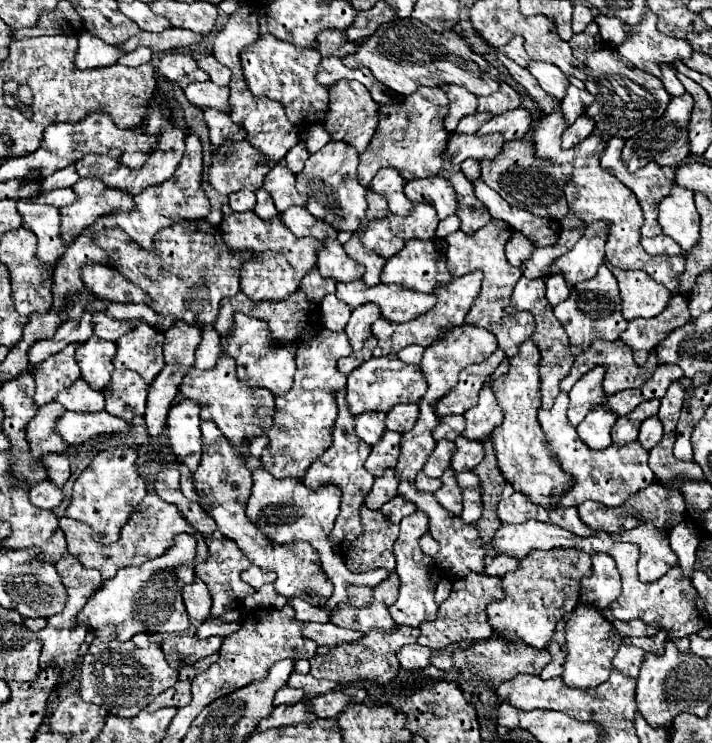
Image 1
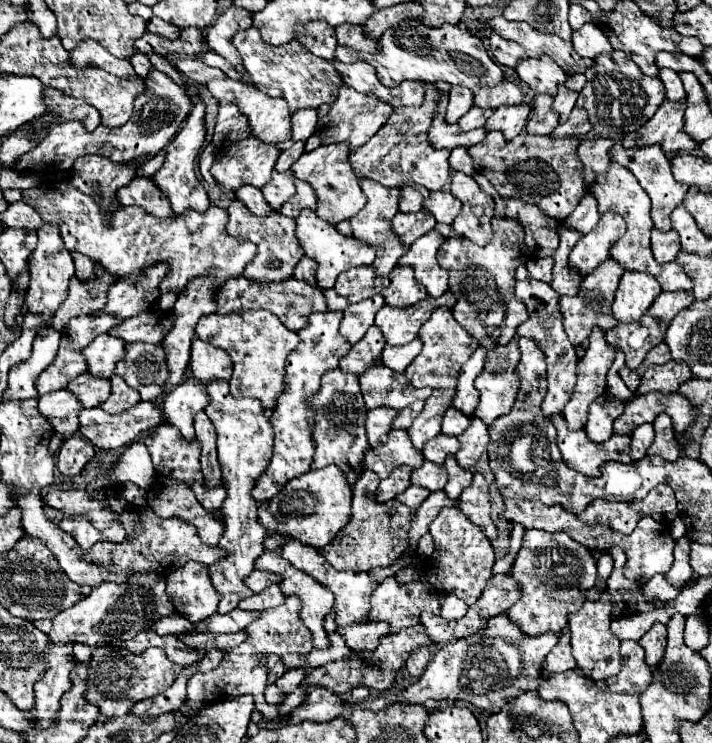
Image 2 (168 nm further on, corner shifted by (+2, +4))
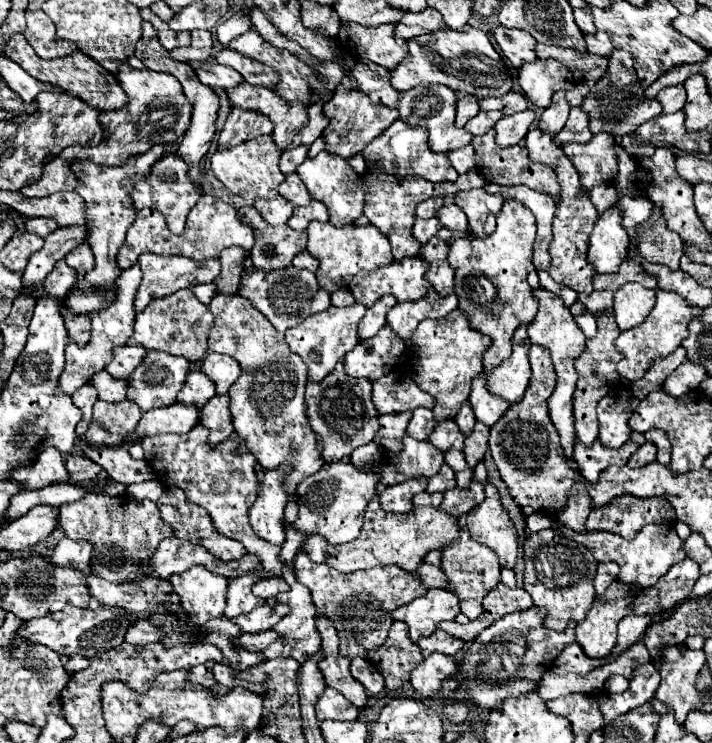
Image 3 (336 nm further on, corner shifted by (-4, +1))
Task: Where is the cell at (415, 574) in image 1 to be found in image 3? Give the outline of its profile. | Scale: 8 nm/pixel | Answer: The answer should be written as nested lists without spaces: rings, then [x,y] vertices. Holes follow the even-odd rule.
[[[480,461],[476,465],[476,473],[472,477],[472,483],[468,485],[468,489],[448,489],[444,493],[444,501],[440,505],[440,509],[452,513],[452,515],[464,515],[468,511],[472,511],[476,505],[480,505],[484,501],[484,485],[488,483],[488,473],[484,467],[484,461]]]

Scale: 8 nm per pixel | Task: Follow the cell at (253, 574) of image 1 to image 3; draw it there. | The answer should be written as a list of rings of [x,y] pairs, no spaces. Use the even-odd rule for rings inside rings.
[[[266,577],[266,579],[258,579],[256,585],[252,587],[252,593],[256,593],[256,597],[262,597],[262,599],[270,599],[270,597],[276,597],[278,593],[282,591],[288,591],[290,587],[286,585],[284,579],[280,577]]]

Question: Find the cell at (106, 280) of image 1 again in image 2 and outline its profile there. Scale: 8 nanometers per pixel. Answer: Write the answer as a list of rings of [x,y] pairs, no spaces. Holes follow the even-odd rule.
[[[72,254],[74,264],[76,264],[76,276],[82,282],[90,282],[96,278],[96,266],[94,262],[90,262],[90,258],[82,258],[82,254]]]

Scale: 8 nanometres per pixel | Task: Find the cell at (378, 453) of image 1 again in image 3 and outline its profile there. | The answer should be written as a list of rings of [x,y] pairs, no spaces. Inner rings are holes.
[[[404,437],[404,451],[382,467],[382,485],[396,485],[414,477],[434,477],[444,463],[444,455],[428,441]]]

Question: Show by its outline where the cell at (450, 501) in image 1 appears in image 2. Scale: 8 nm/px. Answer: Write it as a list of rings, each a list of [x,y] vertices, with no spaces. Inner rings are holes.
[[[448,456],[446,462],[444,462],[444,466],[446,466],[446,470],[448,470],[448,482],[446,482],[446,486],[444,486],[444,492],[446,492],[446,496],[448,496],[450,500],[458,500],[460,494],[462,494],[462,490],[464,490],[466,486],[470,486],[470,482],[472,482],[472,472],[470,472],[470,470],[462,470],[462,468],[458,466],[458,462],[456,462],[454,456]]]

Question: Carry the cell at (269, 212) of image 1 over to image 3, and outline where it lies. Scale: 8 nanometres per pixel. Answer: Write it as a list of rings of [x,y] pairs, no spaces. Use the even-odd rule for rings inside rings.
[[[290,173],[284,183],[280,185],[280,195],[286,197],[288,201],[292,201],[294,205],[308,205],[310,203],[310,193],[306,189],[306,185],[302,183],[302,179],[296,173]]]

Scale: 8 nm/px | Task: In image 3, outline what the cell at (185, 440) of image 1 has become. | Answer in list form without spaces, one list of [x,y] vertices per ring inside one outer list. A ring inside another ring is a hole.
[[[190,371],[184,381],[182,391],[178,393],[178,401],[196,403],[198,407],[202,407],[214,395],[216,395],[216,391],[214,391],[212,381],[202,371]]]

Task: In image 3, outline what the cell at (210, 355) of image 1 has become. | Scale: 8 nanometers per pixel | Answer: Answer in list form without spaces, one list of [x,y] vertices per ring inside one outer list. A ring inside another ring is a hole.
[[[208,353],[202,361],[202,371],[214,381],[218,395],[228,393],[230,385],[236,381],[236,377],[240,377],[240,367],[236,365],[236,361],[232,361],[232,357],[228,357],[228,355],[220,355],[220,353],[218,355]]]

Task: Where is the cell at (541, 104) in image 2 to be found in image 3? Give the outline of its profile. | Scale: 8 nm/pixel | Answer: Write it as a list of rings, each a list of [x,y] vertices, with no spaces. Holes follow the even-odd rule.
[[[532,129],[526,135],[526,149],[528,155],[534,163],[542,163],[546,167],[550,167],[560,183],[560,195],[556,197],[556,215],[554,215],[554,237],[550,241],[550,255],[552,255],[552,265],[548,269],[550,277],[556,283],[568,285],[570,289],[574,289],[576,293],[584,293],[590,295],[592,293],[592,279],[596,275],[596,269],[588,263],[586,259],[586,251],[588,251],[588,235],[592,233],[596,221],[598,221],[598,213],[596,207],[590,201],[590,193],[586,189],[582,189],[580,185],[580,175],[576,171],[576,167],[572,165],[572,161],[564,155],[562,147],[554,143],[552,135],[542,133],[540,129]]]

